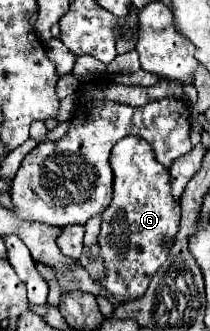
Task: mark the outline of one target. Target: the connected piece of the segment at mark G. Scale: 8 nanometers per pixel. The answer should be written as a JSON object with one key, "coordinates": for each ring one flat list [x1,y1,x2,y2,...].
{"coordinates":[[123,137,111,151,111,167,115,171,115,191,113,201,107,211,103,211,101,221,101,233,99,233,99,251,105,265,105,275,97,279,97,283,117,301,127,303,131,299,143,297,143,293,149,287,149,281,157,273,157,269,163,265,169,253,169,245,173,243,177,231,179,231,179,203,171,195,169,187,169,171,155,161,153,151,145,139,139,137]]}

